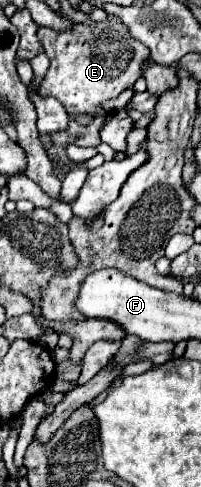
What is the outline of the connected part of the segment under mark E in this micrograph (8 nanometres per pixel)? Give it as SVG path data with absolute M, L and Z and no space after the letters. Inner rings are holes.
M109 16L107 22L75 24L71 32L55 32L51 28L39 28L37 38L43 44L43 52L51 60L45 80L37 94L41 98L57 98L69 114L69 126L59 132L47 134L53 144L67 146L97 146L99 130L113 118L113 112L101 104L117 98L125 88L133 86L141 76L141 62L147 58L147 48L137 40L131 40L125 24L117 16ZM77 116L91 116L91 122L79 124Z

